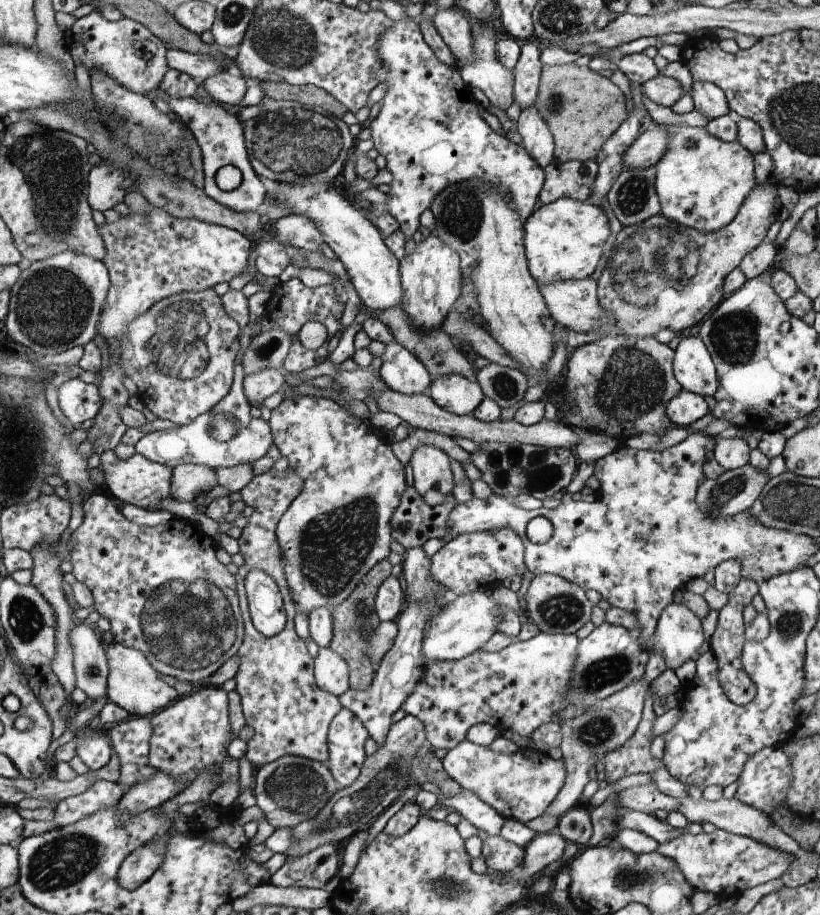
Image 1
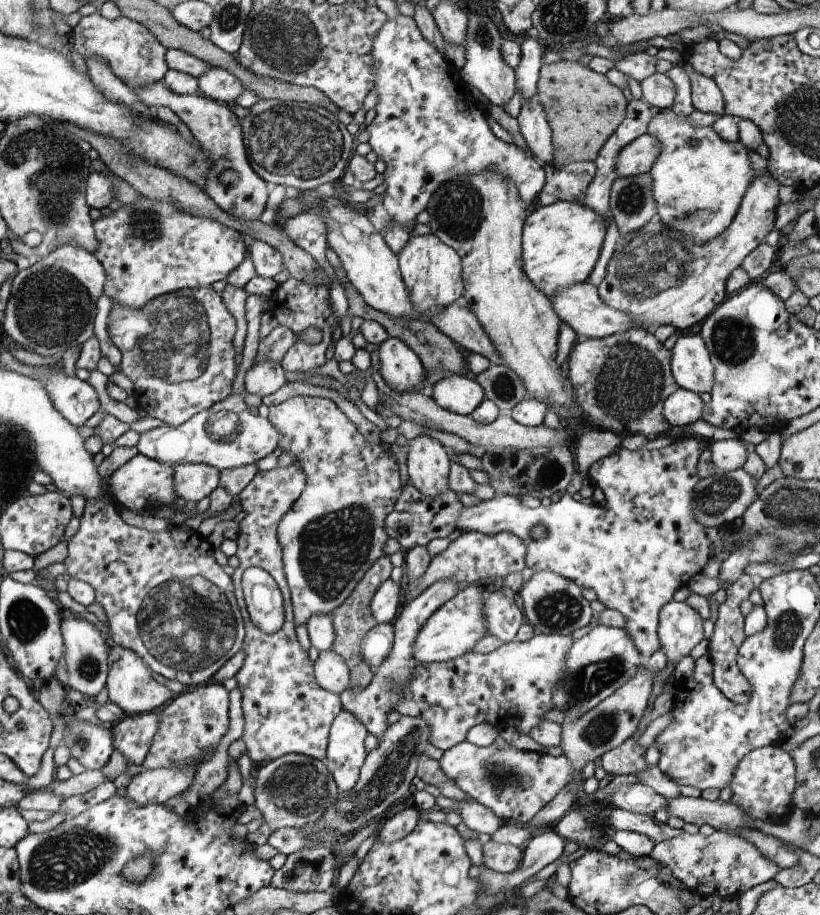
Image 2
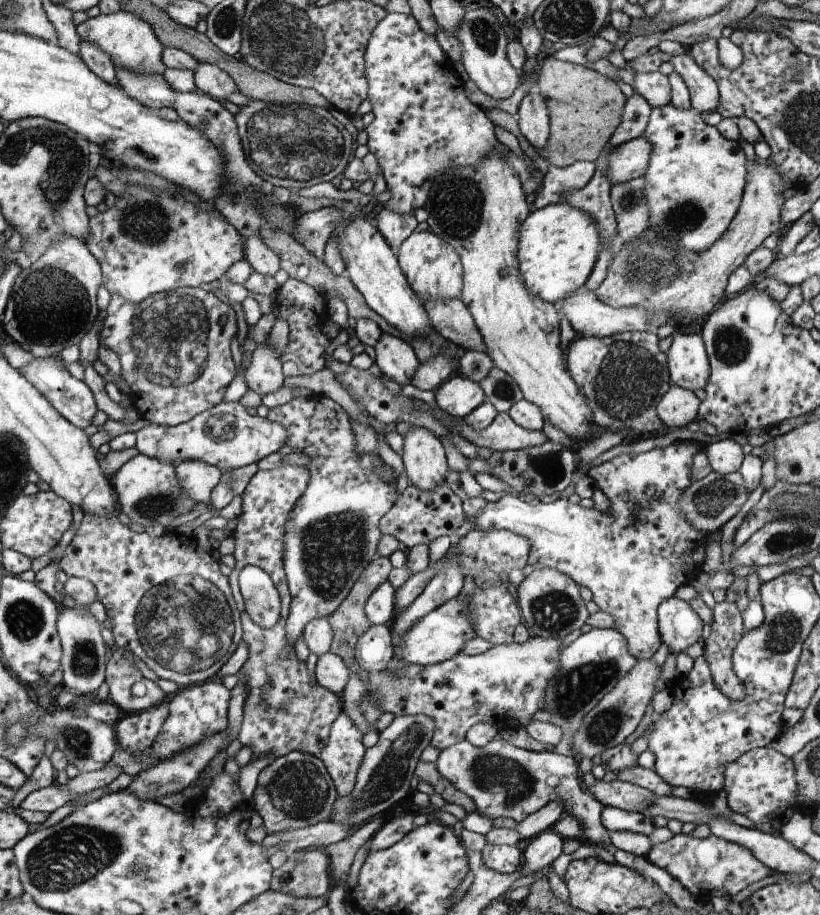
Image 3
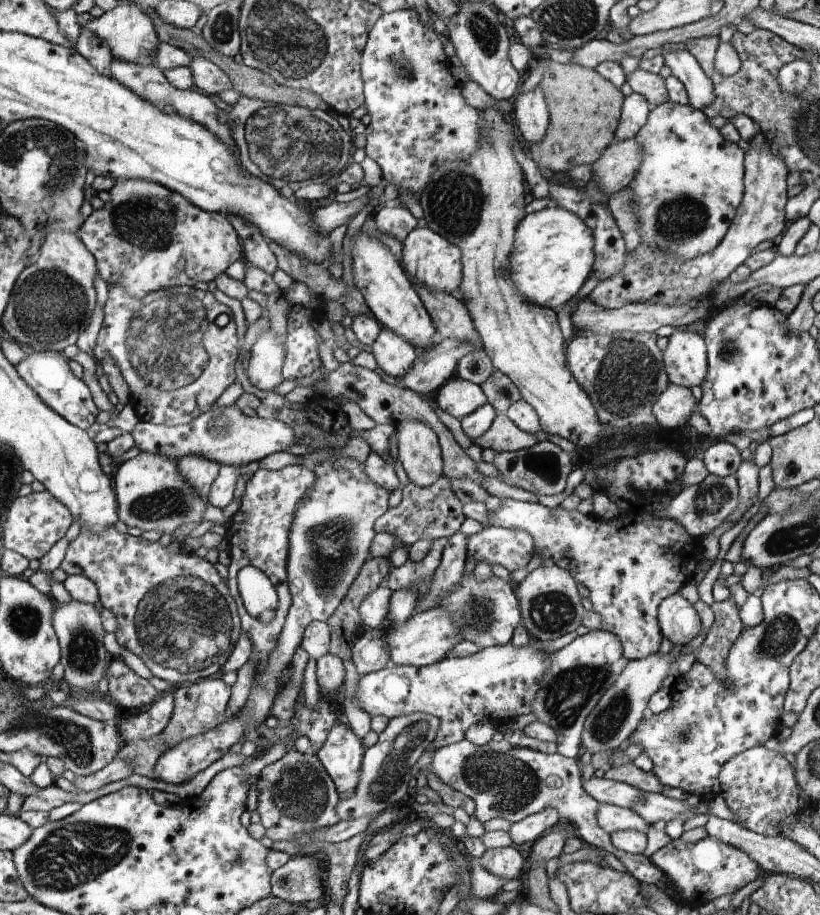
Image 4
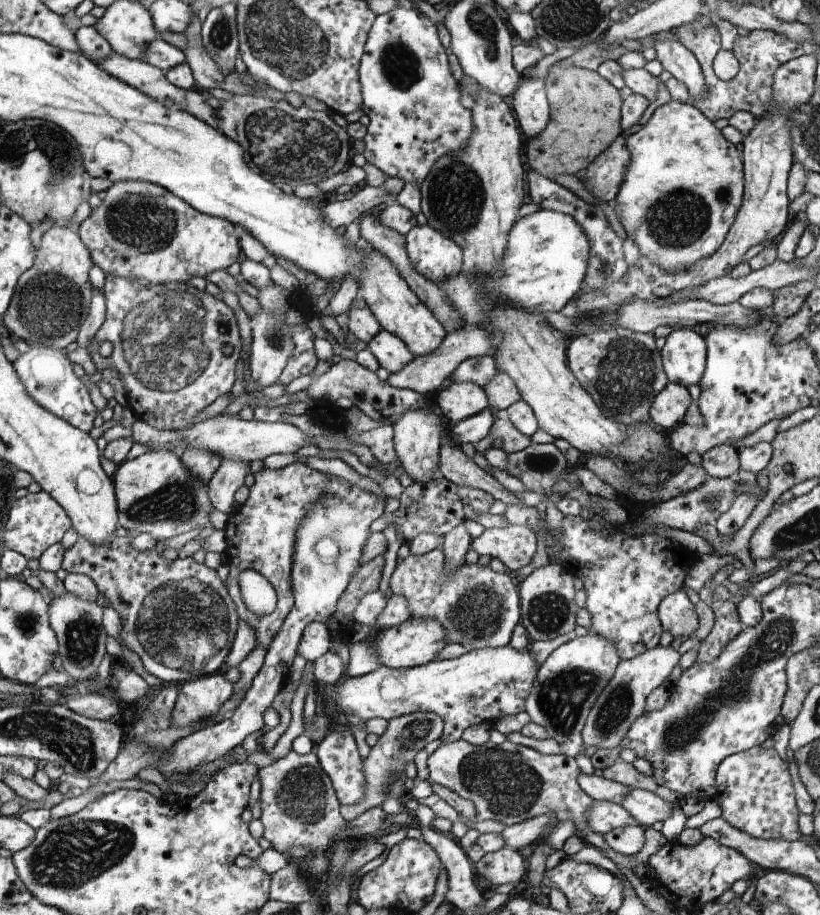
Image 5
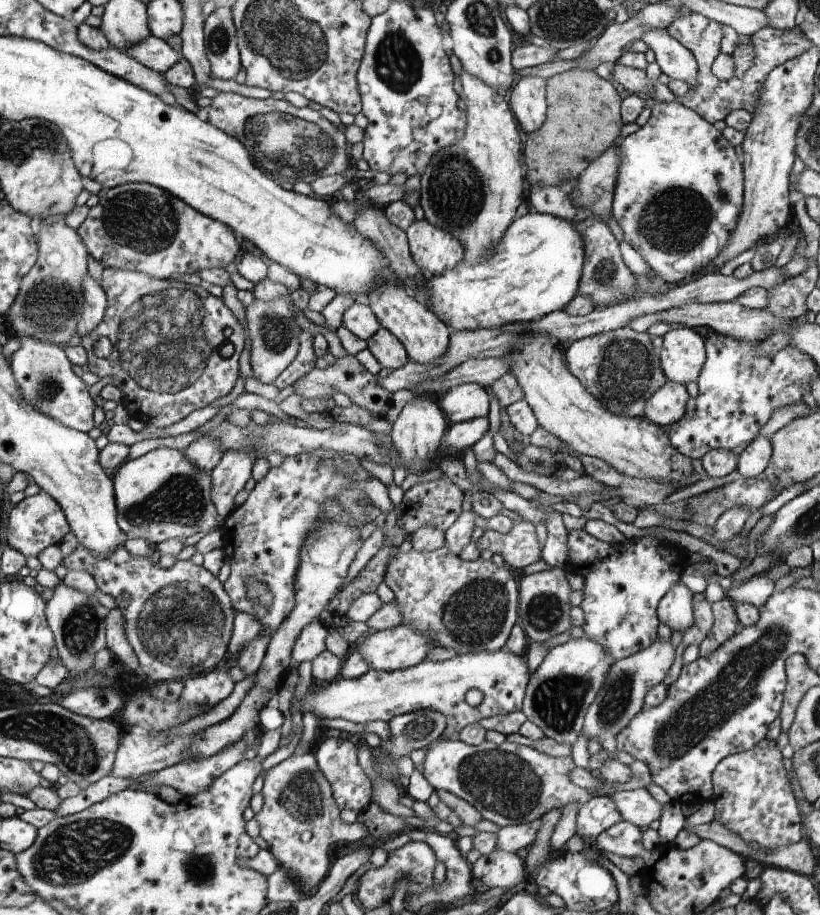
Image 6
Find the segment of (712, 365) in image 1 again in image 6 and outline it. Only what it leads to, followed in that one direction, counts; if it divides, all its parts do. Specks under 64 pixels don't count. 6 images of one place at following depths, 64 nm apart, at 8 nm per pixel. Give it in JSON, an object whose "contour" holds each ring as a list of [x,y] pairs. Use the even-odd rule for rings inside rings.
{"contour":[[[675,325],[663,336],[662,366],[671,381],[688,384],[697,382],[700,370],[705,366],[704,340],[694,329],[684,325]]]}

